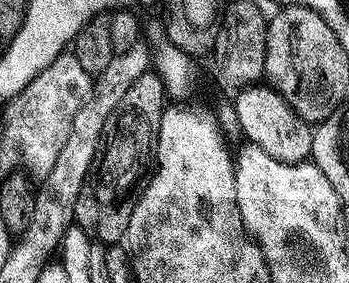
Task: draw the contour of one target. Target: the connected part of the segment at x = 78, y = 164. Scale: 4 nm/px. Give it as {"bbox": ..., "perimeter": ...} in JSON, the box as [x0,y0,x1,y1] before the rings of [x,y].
{"bbox":[53,42,153,172],"perimeter":[[[140,42],[133,46],[133,50],[116,52],[114,58],[109,62],[109,66],[105,66],[105,70],[94,77],[91,96],[83,103],[81,110],[77,110],[77,118],[73,118],[69,138],[65,138],[65,146],[61,146],[61,154],[57,154],[59,168],[53,168],[55,172],[67,172],[67,168],[91,169],[87,160],[90,160],[91,163],[95,161],[91,148],[99,149],[101,134],[105,130],[105,122],[109,122],[109,114],[120,111],[121,105],[129,94],[129,86],[133,86],[133,82],[137,78],[141,78],[141,74],[145,74],[152,67],[153,56],[145,44]]]}

